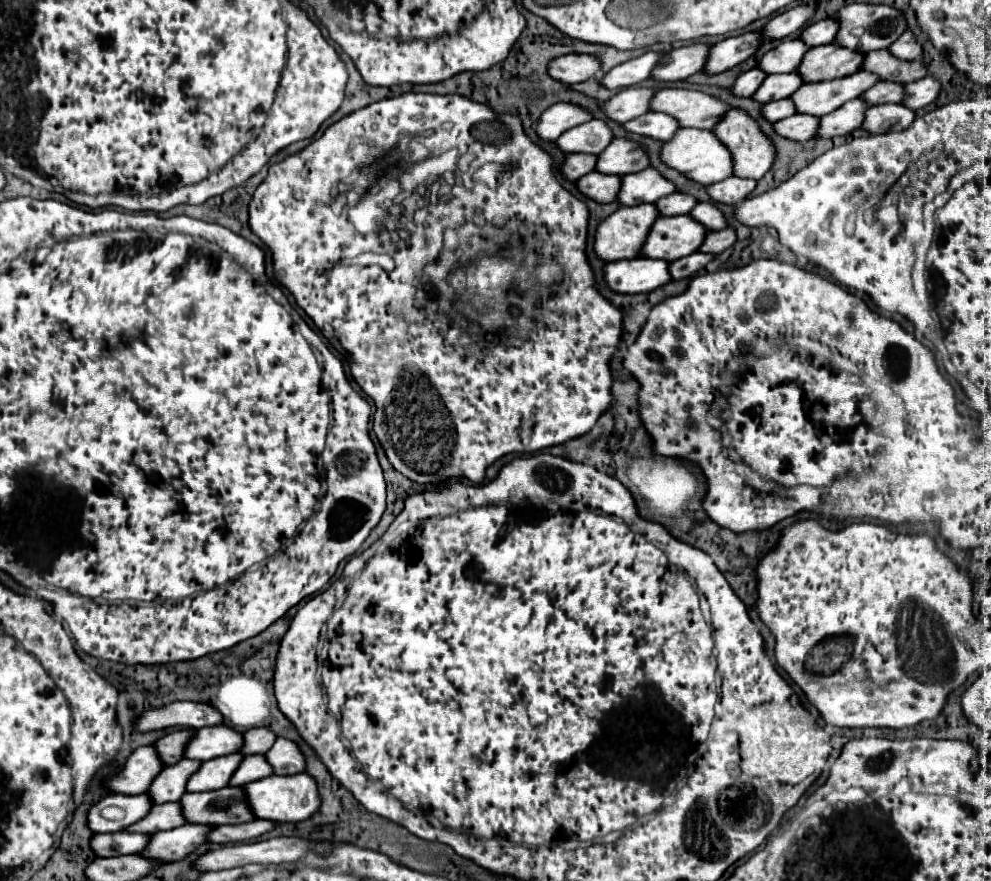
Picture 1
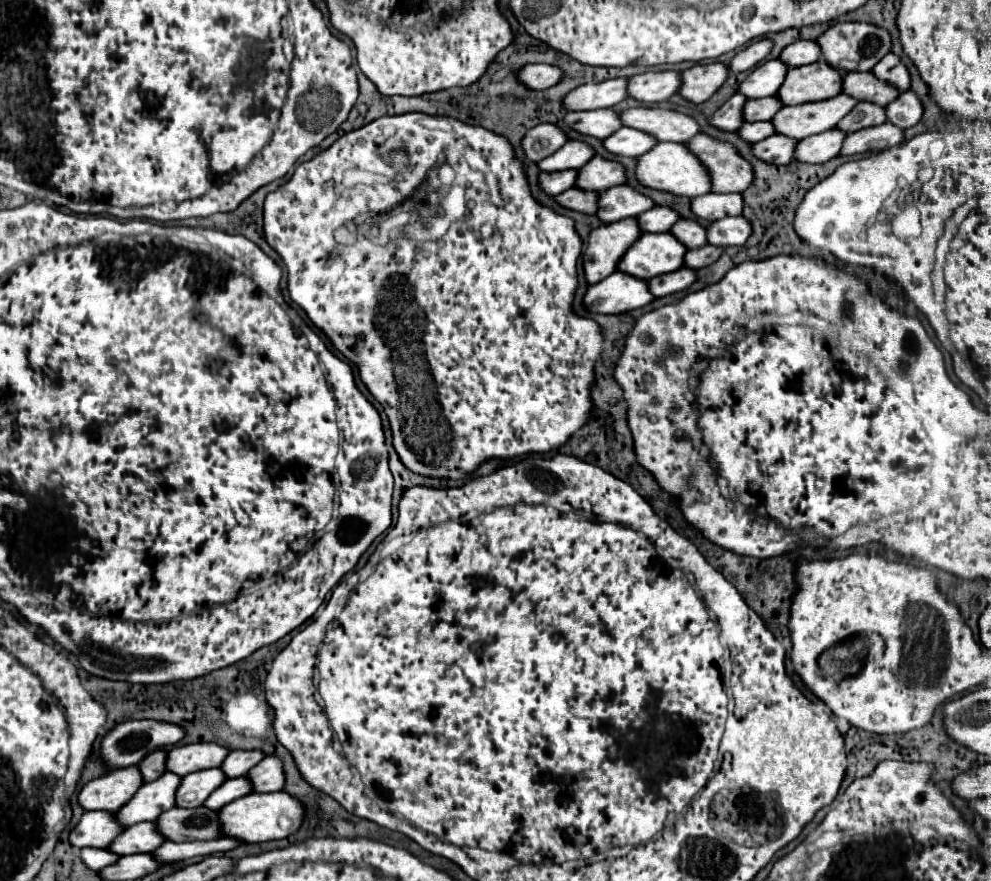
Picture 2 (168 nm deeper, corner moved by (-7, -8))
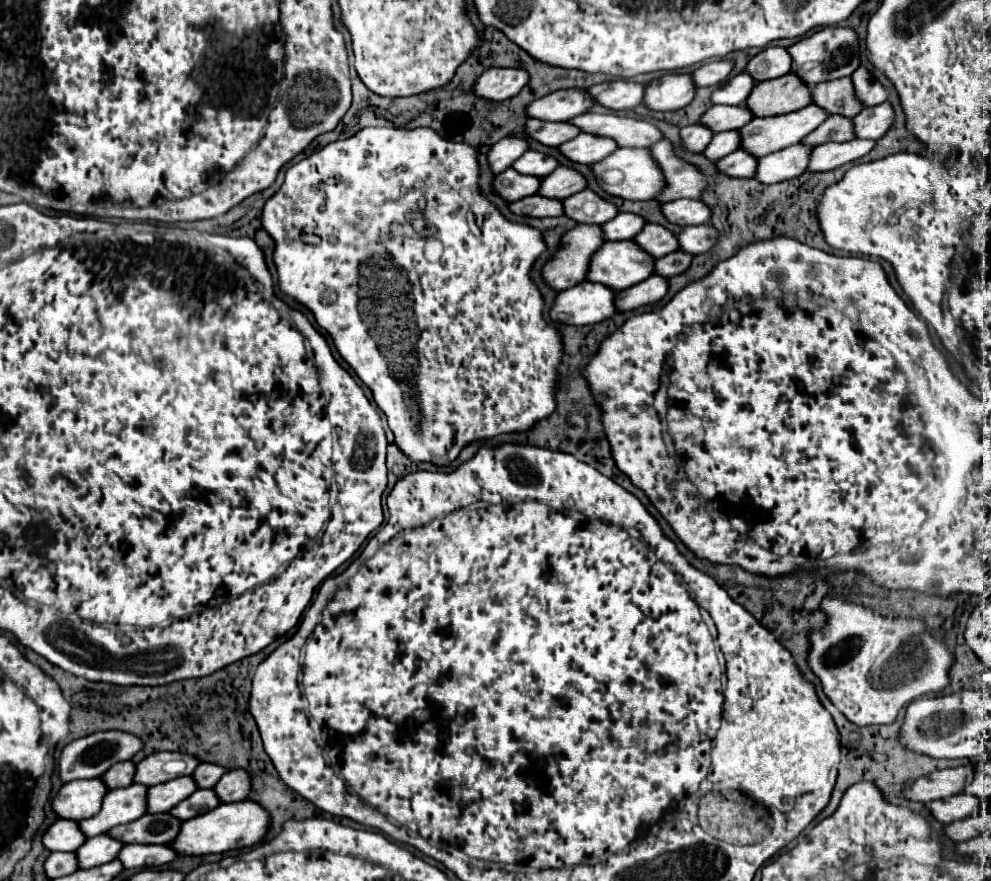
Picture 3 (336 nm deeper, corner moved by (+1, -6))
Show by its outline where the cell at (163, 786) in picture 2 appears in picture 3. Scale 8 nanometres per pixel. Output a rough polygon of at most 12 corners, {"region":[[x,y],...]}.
{"region":[[133,783],[105,795],[97,815],[79,821],[85,837],[147,815],[149,787]]}

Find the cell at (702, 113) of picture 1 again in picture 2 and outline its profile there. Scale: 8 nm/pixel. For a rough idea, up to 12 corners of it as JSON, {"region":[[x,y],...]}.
{"region":[[659,107],[625,109],[625,127],[657,141],[699,133],[689,115]]}

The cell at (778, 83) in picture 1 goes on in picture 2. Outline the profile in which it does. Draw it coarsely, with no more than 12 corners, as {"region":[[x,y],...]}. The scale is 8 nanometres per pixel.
{"region":[[777,97],[745,101],[743,121],[771,121],[781,109]]}

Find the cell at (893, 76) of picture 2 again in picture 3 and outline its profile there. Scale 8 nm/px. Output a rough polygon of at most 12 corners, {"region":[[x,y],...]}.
{"region":[[867,67],[851,75],[859,99],[871,107],[889,97]]}

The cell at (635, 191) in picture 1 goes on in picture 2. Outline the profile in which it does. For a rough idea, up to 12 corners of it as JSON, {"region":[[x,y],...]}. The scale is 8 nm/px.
{"region":[[627,185],[599,193],[597,219],[615,223],[651,209],[647,195]]}

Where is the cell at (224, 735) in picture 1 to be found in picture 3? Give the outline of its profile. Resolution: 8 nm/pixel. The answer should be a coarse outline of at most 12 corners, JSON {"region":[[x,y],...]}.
{"region":[[179,751],[153,753],[137,765],[135,783],[191,775],[201,761]]}

